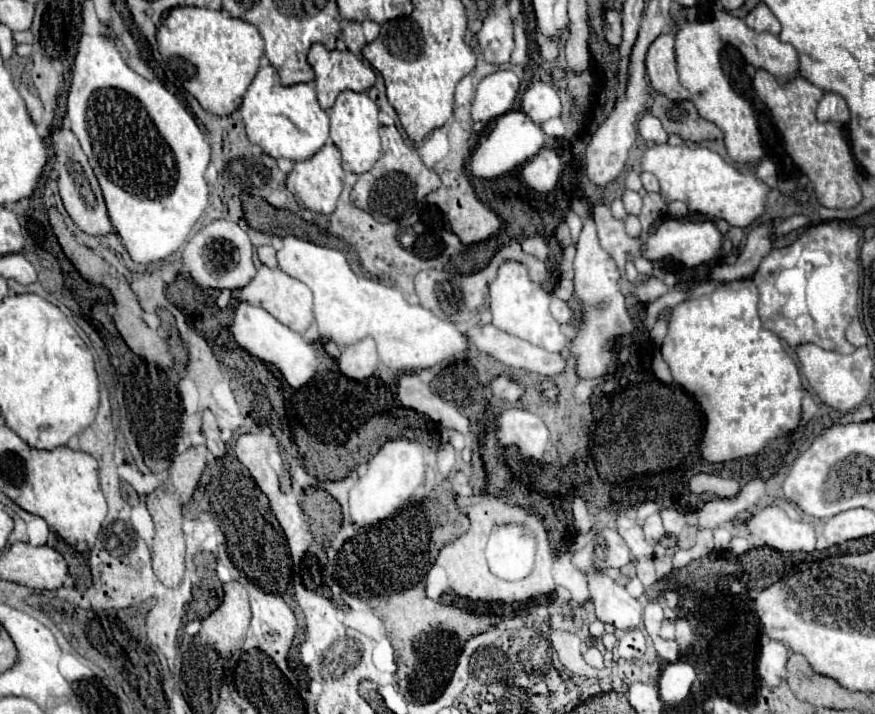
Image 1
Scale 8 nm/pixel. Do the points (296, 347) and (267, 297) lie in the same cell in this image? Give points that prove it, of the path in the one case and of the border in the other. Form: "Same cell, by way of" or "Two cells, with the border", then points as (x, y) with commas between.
Two cells, with the border (236, 302), (247, 302), (248, 304), (264, 308), (266, 312), (269, 312), (278, 322), (287, 326), (290, 330), (304, 334)

